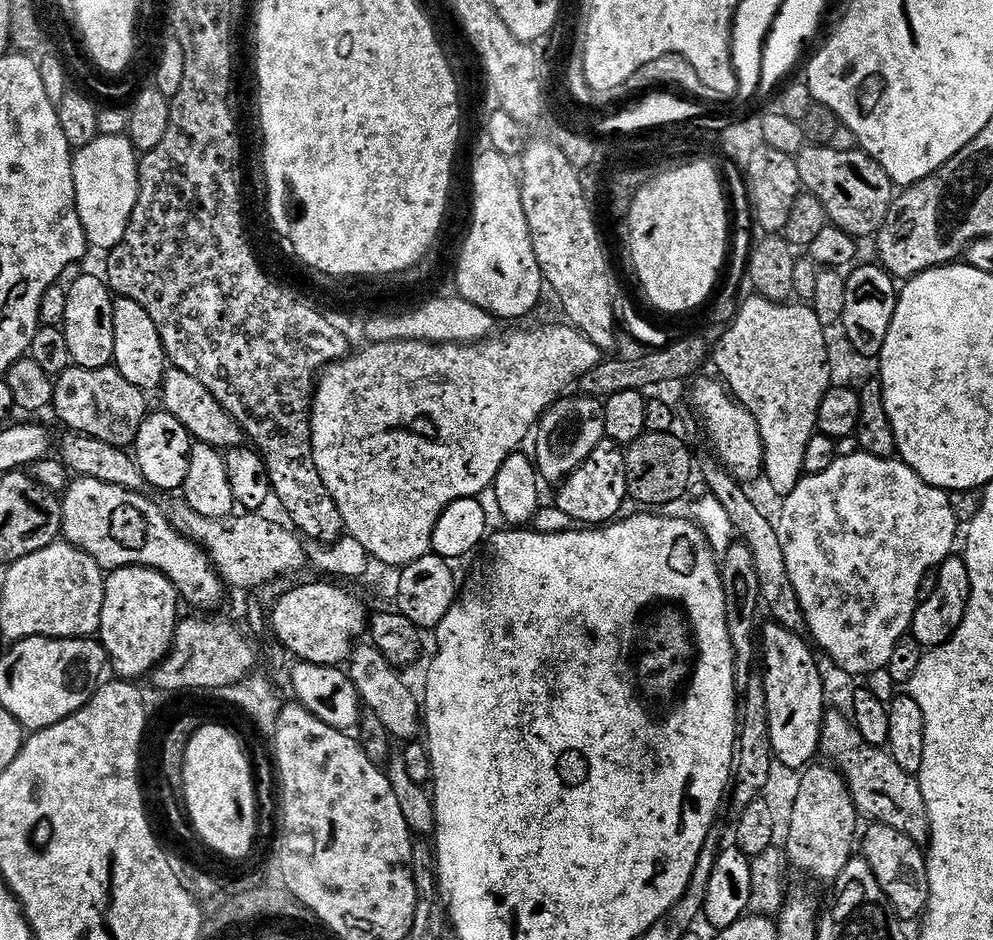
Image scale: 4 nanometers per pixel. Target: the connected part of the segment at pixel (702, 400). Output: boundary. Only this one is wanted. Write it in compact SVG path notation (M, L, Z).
M702 378L695 382L692 388L692 402L706 424L710 440L714 444L715 449L713 451L721 460L721 463L727 465L731 469L732 475L741 482L749 482L748 480L754 479L755 476L759 477L764 467L764 447L762 446L762 434L754 414L743 407L731 393L728 393L721 381L714 378L713 380Z

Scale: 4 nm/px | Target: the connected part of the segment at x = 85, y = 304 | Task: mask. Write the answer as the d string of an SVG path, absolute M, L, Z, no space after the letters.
M80 276L68 288L68 297L64 300L64 321L62 327L66 334L66 346L70 346L70 358L77 368L98 370L109 367L112 359L117 359L114 350L114 293L103 279L96 276Z

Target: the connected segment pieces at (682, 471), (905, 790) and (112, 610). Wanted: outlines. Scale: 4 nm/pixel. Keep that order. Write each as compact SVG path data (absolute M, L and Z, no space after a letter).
M643 431L638 439L627 445L624 453L626 462L626 486L629 497L640 504L672 504L688 492L694 476L692 452L676 437L675 431Z
M825 711L824 724L820 730L820 752L828 755L841 776L848 782L857 813L869 816L869 821L885 824L893 832L909 836L914 843L927 845L930 822L926 814L926 801L922 798L920 781L913 773L902 770L894 762L891 752L866 742L847 715Z
M135 564L114 568L107 573L98 639L108 651L111 671L116 671L113 673L119 679L139 681L139 676L147 677L167 656L176 636L176 625L182 616L180 596L170 578L157 568Z

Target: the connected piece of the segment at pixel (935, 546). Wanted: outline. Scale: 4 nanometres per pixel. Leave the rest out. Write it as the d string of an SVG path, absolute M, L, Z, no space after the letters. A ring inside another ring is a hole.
M853 450L849 456L837 455L834 466L822 474L804 476L794 486L790 495L783 497L780 508L780 520L775 521L778 530L778 542L782 542L782 554L786 558L786 570L790 570L790 582L794 582L794 590L798 594L798 602L802 602L804 617L808 623L808 632L815 647L825 652L838 667L852 676L863 677L879 668L887 668L890 654L894 646L903 636L909 635L916 606L921 599L920 587L924 584L924 575L931 573L943 560L953 555L956 544L956 508L952 505L953 497L942 488L927 484L910 465L899 458L887 456L871 456L868 452Z

